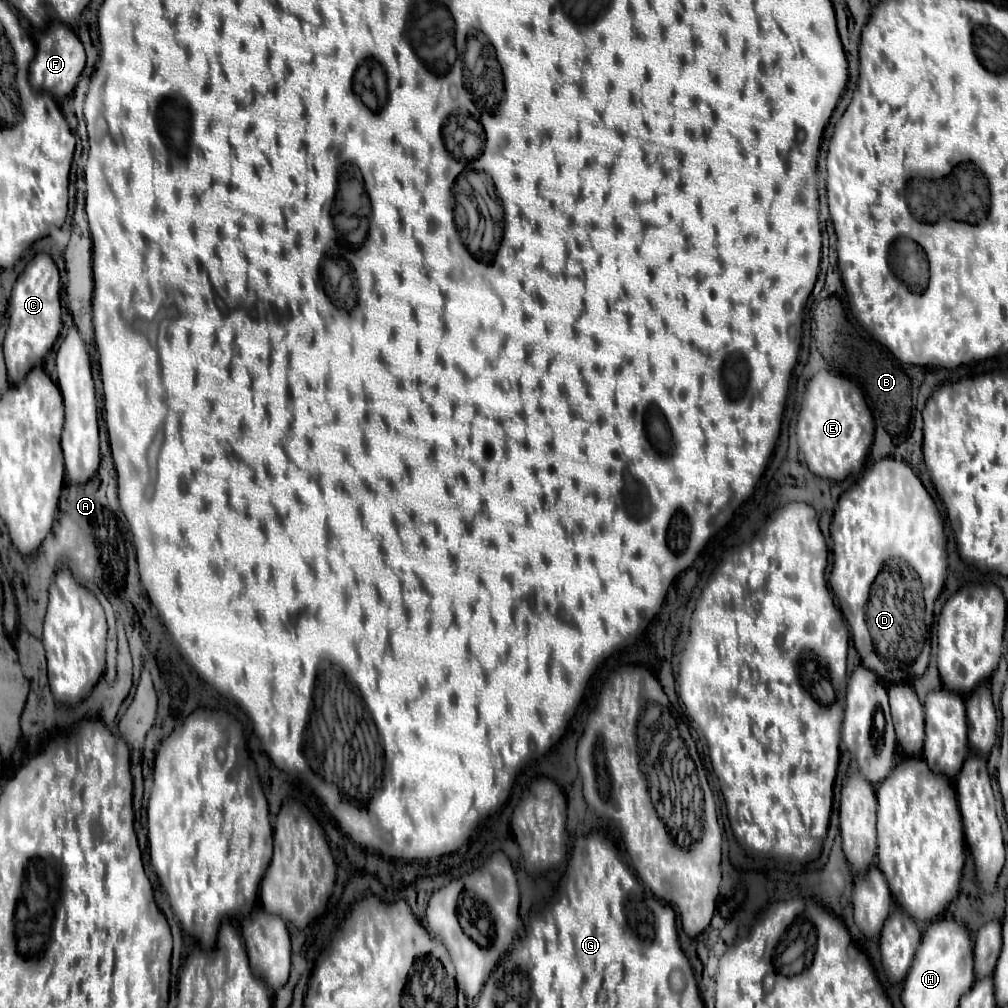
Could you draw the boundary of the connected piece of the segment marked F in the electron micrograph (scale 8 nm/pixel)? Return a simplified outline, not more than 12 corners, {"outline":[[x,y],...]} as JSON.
{"outline":[[49,25],[37,41],[29,83],[63,99],[85,51],[73,29]]}

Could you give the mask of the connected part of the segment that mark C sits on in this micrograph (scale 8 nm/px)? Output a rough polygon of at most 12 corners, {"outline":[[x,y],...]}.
{"outline":[[55,261],[17,277],[3,343],[9,379],[43,363],[61,331]]}

